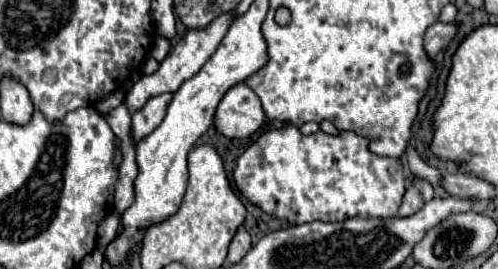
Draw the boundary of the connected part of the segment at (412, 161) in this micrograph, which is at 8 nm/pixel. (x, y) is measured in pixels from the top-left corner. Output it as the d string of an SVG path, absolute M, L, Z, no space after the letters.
M406 146L406 156L408 156L408 166L410 166L410 170L412 170L416 176L428 180L428 182L434 186L434 190L436 190L438 196L448 196L448 194L440 188L440 178L442 178L442 174L440 174L436 168L428 166L428 164L418 156L418 152L416 152L412 146Z

